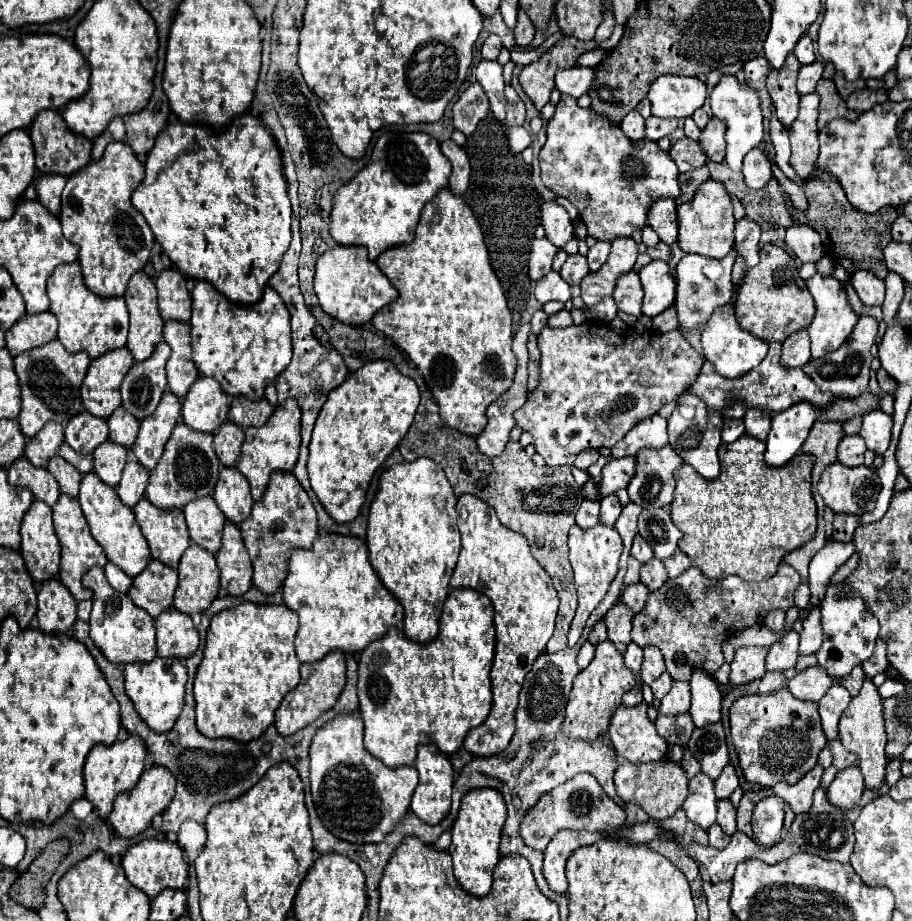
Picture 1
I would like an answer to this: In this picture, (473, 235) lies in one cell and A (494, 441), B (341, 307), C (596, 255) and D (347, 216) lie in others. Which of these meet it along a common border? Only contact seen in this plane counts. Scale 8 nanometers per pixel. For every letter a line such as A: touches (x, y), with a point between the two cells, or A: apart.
A: touches (508, 388)
B: touches (391, 284)
C: apart
D: touches (416, 226)

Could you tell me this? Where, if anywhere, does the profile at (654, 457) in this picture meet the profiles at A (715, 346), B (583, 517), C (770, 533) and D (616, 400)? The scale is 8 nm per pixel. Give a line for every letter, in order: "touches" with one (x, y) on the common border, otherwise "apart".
A: apart
B: apart
C: touches (674, 485)
D: apart

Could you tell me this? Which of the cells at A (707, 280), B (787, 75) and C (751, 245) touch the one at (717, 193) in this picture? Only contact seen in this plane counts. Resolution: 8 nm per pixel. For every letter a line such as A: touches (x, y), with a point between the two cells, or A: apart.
A: touches (708, 256)
B: apart
C: touches (733, 235)

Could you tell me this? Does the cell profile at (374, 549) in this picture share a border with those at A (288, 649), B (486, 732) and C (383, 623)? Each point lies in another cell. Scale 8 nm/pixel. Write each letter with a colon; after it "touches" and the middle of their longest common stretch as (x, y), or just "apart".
A: apart
B: touches (460, 542)
C: touches (383, 584)

